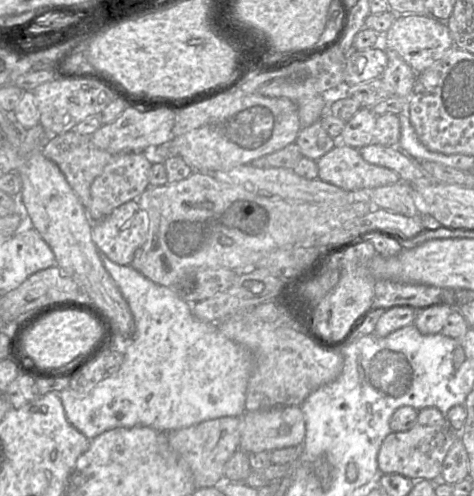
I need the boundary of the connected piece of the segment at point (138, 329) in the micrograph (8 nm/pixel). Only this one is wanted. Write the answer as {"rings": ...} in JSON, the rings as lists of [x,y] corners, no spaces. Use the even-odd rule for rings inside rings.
{"rings":[[[100,253],[100,259],[129,305],[135,321],[135,332],[130,340],[124,341],[121,344],[124,353],[124,360],[116,373],[111,376],[105,376],[87,394],[77,394],[69,387],[59,392],[59,396],[68,421],[84,436],[91,440],[107,430],[120,427],[130,428],[135,426],[146,426],[157,431],[170,432],[182,428],[188,428],[201,422],[221,417],[241,418],[245,413],[245,399],[248,381],[254,370],[254,359],[252,353],[244,346],[222,335],[217,328],[217,323],[207,323],[197,319],[192,312],[192,304],[182,300],[171,287],[156,284],[146,278],[142,273],[140,273],[131,265],[122,266],[116,264],[103,253]]]}

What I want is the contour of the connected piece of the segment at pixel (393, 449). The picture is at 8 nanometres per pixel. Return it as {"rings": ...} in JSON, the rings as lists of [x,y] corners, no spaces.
{"rings":[[[437,408],[418,411],[414,427],[406,432],[391,432],[383,441],[377,461],[380,474],[399,474],[410,479],[440,480],[443,461],[456,441],[457,434]]]}

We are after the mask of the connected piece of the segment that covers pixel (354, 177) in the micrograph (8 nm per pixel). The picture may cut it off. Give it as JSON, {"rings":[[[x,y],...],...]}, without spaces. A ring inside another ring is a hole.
{"rings":[[[339,142],[332,150],[318,159],[316,164],[318,166],[319,179],[348,192],[392,185],[401,181],[395,171],[366,162],[361,156],[359,149]]]}

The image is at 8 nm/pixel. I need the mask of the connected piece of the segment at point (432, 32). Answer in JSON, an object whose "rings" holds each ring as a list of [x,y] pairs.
{"rings":[[[398,15],[385,33],[388,50],[396,51],[417,73],[433,65],[445,52],[454,46],[447,21],[438,20],[431,15]]]}

